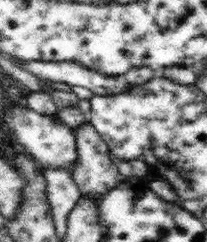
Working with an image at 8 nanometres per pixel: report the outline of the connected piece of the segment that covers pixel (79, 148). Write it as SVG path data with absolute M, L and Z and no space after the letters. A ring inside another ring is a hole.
M93 125L76 127L75 160L71 162L73 180L81 193L93 190L93 193L105 195L109 188L119 181L115 179L118 168L111 166L114 157L101 135Z

